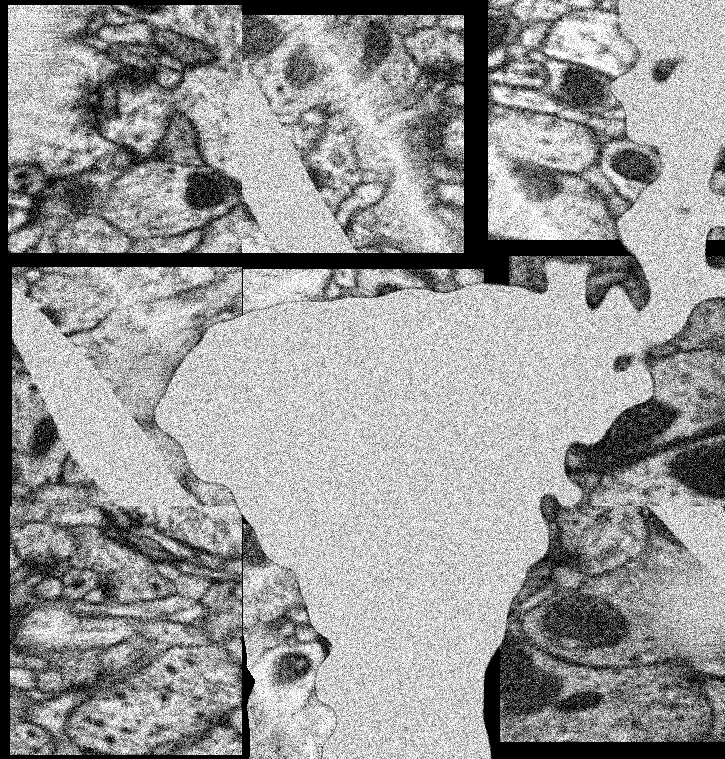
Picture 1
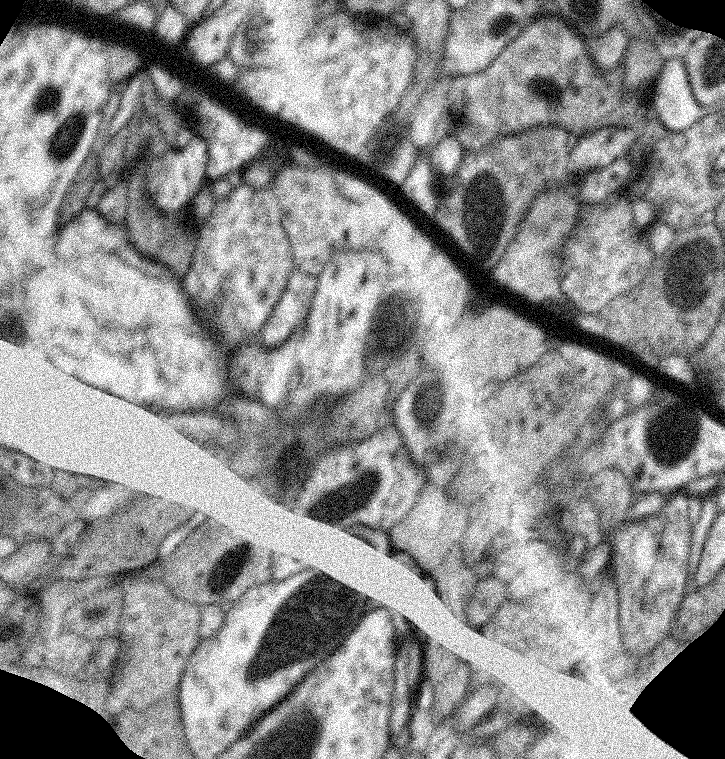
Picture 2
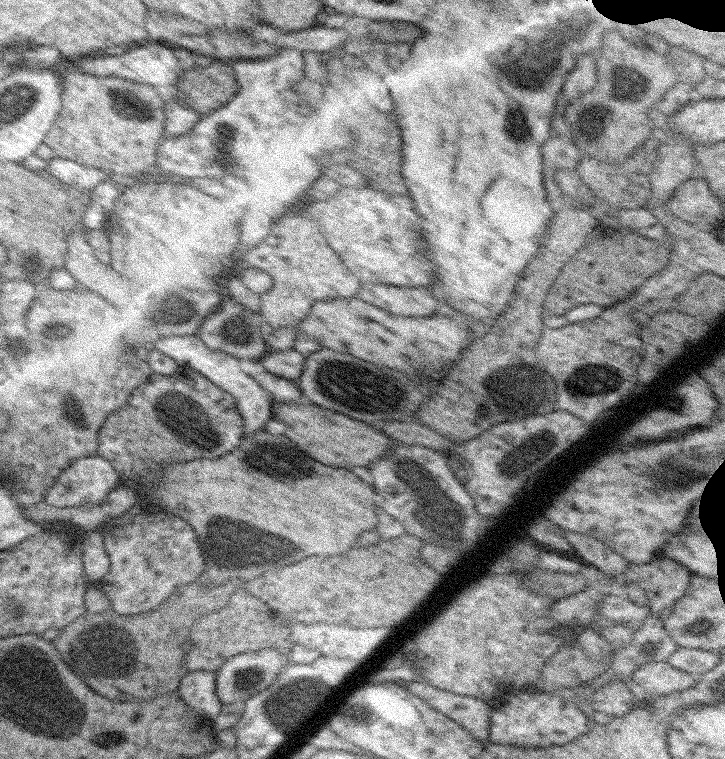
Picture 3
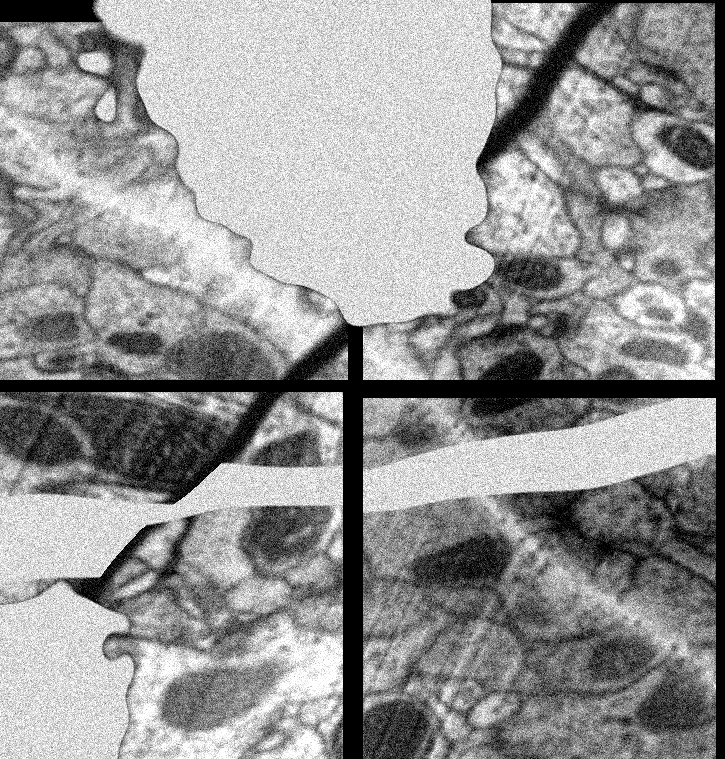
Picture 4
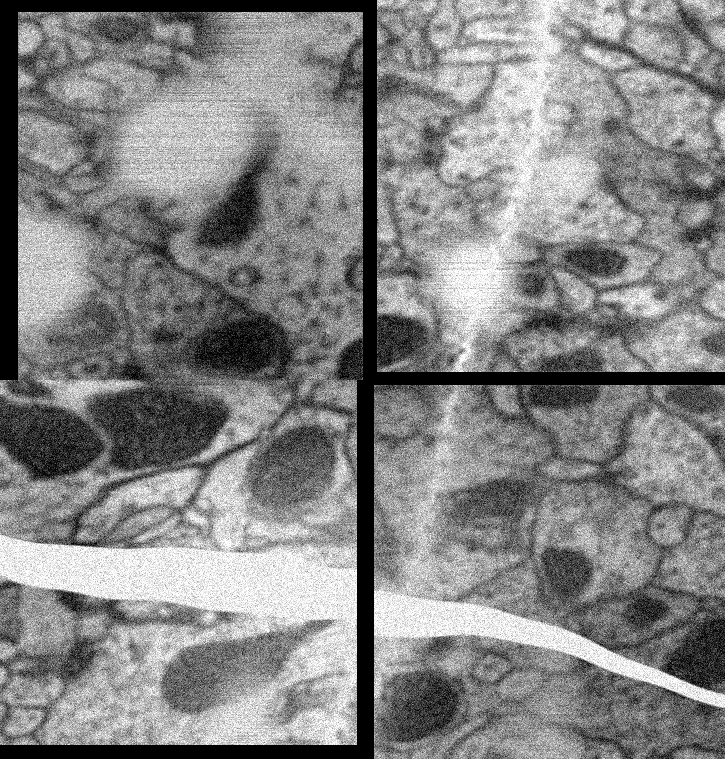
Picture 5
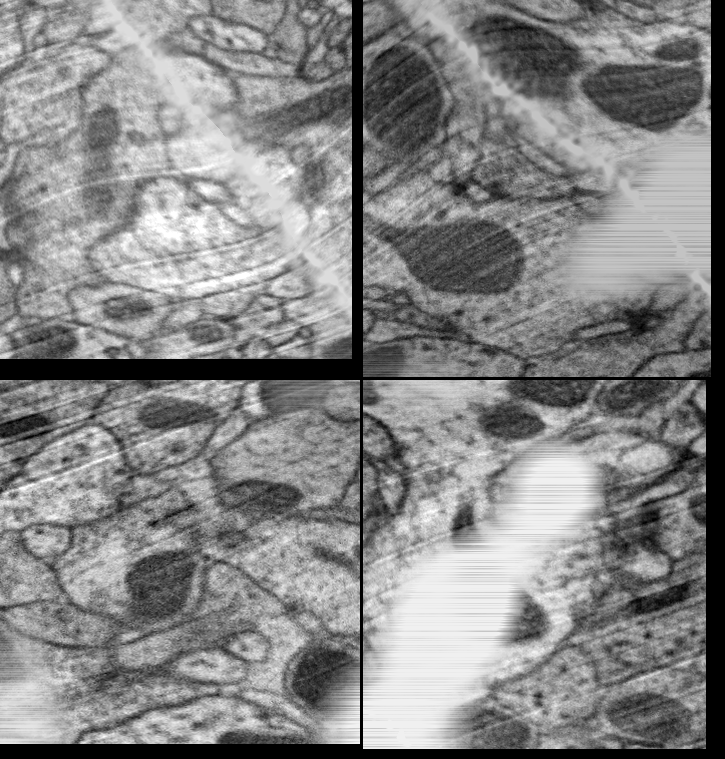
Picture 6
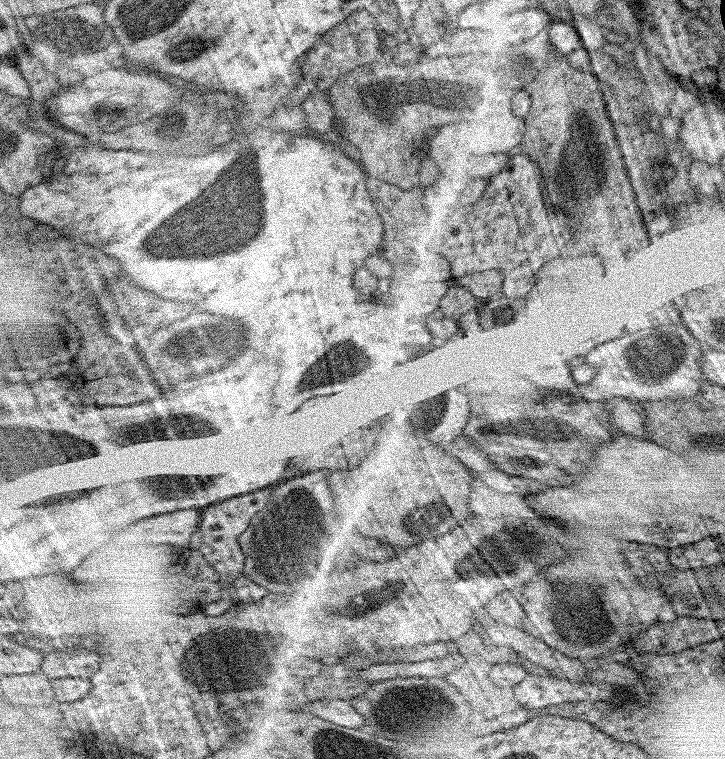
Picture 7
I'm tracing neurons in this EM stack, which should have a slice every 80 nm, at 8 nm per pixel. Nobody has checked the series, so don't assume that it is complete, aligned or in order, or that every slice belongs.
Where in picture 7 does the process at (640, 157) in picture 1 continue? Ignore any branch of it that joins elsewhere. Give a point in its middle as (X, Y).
(296, 540)

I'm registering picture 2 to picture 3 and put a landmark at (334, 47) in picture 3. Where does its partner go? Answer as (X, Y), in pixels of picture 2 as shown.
(132, 118)

